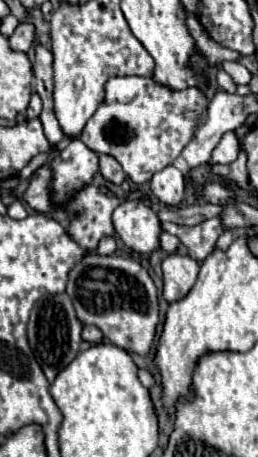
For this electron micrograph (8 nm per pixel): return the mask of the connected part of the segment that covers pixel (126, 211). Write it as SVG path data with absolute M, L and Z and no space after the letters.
M123 201L113 211L113 225L121 241L133 251L153 253L161 249L161 221L157 213L143 201Z

